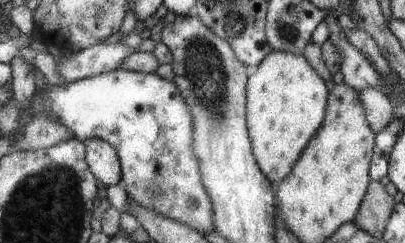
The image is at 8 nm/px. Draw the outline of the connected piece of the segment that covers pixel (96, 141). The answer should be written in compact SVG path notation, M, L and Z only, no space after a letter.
M96 137L84 139L82 143L87 145L87 163L96 180L105 187L120 183L122 173L115 148L108 141Z

